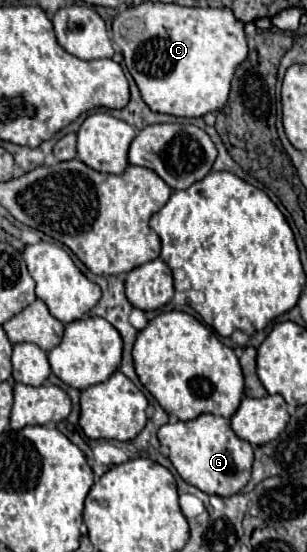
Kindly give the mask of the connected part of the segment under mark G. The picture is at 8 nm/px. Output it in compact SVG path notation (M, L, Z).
M201 414L189 422L165 424L159 428L157 438L163 446L169 448L169 460L173 462L179 476L211 496L231 496L241 492L251 476L253 448L249 442L235 436L229 426L229 420L223 416Z

